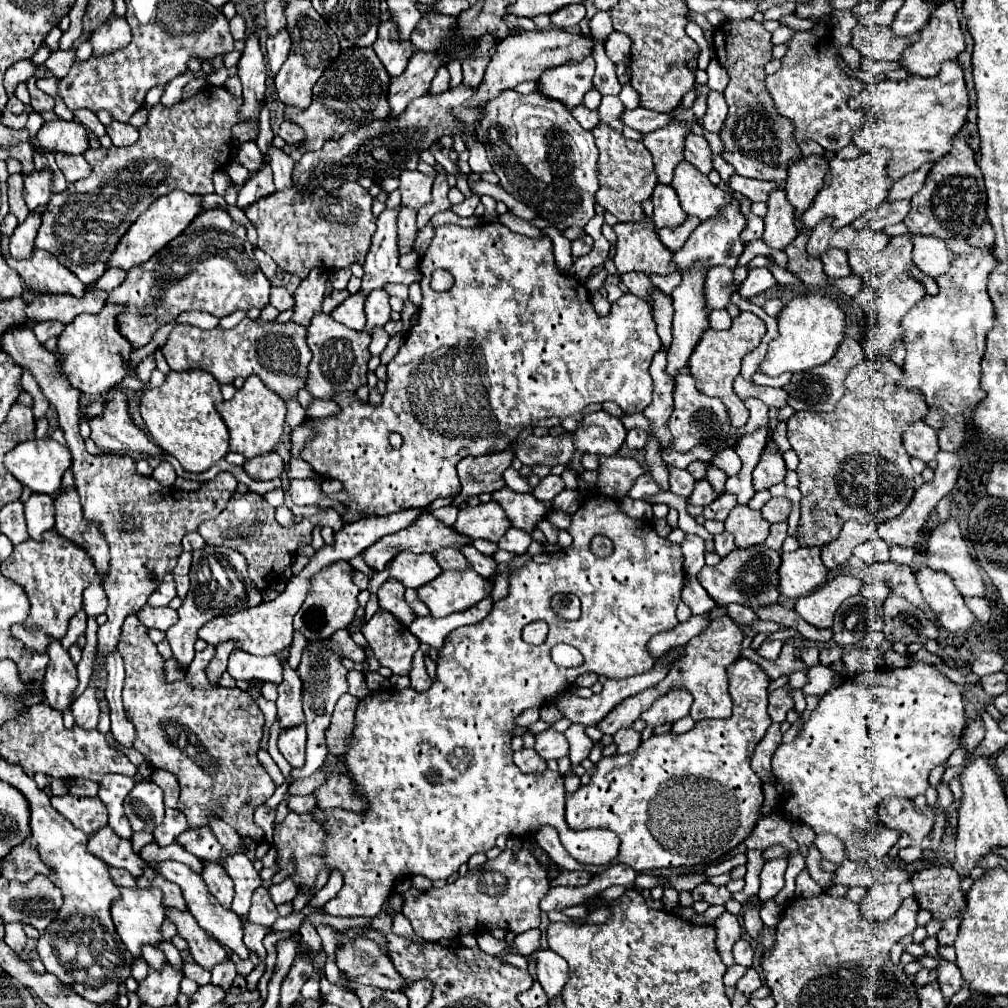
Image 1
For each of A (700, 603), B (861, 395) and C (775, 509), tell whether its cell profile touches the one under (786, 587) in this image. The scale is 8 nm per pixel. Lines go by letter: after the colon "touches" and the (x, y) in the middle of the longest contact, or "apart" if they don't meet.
A: apart
B: touches (810, 546)
C: apart

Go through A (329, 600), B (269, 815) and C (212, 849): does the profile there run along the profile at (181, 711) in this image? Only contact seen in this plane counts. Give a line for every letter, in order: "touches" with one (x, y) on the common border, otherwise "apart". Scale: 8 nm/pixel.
A: apart
B: touches (254, 820)
C: touches (198, 827)

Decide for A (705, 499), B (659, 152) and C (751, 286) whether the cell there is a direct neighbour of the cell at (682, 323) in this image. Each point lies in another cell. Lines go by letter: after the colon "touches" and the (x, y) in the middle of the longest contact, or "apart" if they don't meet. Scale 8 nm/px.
A: apart
B: apart
C: apart

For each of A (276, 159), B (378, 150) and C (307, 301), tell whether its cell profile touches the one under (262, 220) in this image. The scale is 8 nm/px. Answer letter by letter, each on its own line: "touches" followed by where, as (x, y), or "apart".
A: touches (284, 189)
B: touches (324, 188)
C: touches (316, 267)

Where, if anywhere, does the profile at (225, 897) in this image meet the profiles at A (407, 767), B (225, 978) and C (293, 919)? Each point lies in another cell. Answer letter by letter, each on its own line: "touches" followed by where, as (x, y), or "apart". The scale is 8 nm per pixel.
A: apart
B: apart
C: apart

